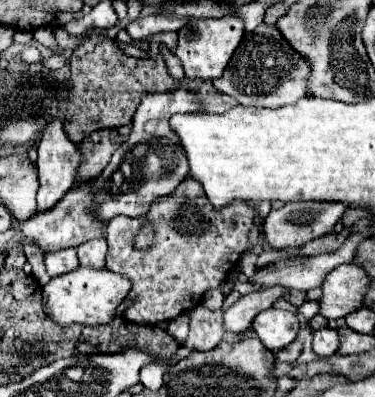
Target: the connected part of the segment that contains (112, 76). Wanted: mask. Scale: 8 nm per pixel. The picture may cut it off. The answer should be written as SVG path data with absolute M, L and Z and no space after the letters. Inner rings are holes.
M90 35L82 45L74 49L70 59L70 71L72 71L70 97L74 99L74 107L70 107L70 115L66 115L64 119L64 131L68 139L74 143L90 135L90 131L130 125L142 97L148 93L168 93L174 89L188 89L194 95L198 95L204 113L222 113L238 105L236 99L220 93L218 89L214 89L212 83L200 83L188 79L174 81L166 71L162 55L158 55L156 59L134 59L124 55L114 45L112 39L102 35Z

